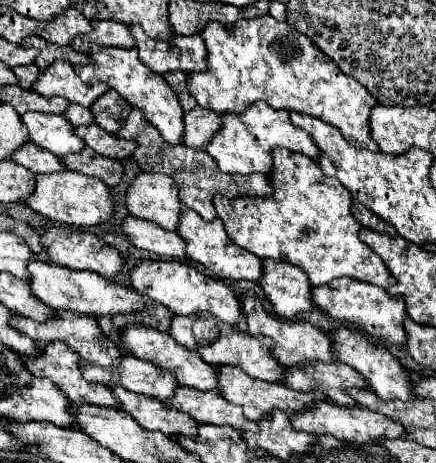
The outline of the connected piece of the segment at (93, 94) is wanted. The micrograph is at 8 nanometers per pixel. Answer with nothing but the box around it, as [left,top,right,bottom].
[30,61,108,107]

